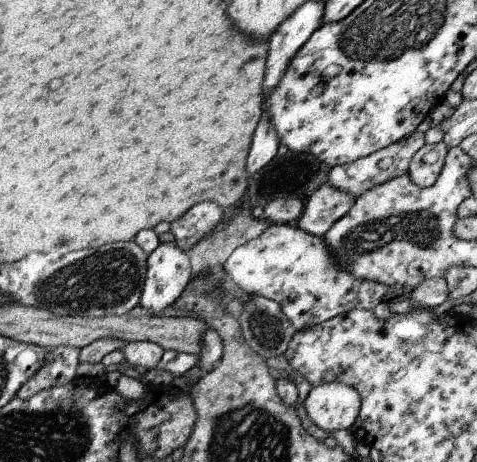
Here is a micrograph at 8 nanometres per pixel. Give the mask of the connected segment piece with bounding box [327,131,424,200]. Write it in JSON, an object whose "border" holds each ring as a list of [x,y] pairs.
{"border":[[[414,131],[404,139],[397,140],[397,142],[387,146],[377,152],[369,154],[363,158],[359,158],[351,163],[343,165],[336,165],[330,168],[327,174],[327,184],[353,196],[353,199],[357,199],[357,196],[361,196],[363,192],[371,190],[373,186],[377,184],[383,184],[387,180],[397,178],[397,176],[403,176],[408,172],[408,165],[411,161],[411,156],[421,148],[424,144],[424,136],[421,132]]]}

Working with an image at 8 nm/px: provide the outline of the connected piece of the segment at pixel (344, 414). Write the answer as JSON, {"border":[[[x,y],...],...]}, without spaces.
{"border":[[[345,383],[312,387],[302,403],[307,418],[321,430],[348,430],[360,408],[359,394]]]}

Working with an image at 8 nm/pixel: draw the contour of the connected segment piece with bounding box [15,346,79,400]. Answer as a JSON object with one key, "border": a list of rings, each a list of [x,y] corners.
{"border":[[[56,346],[45,354],[43,366],[17,390],[15,396],[25,400],[35,396],[36,392],[47,390],[51,386],[67,384],[75,376],[79,349],[72,346]]]}

